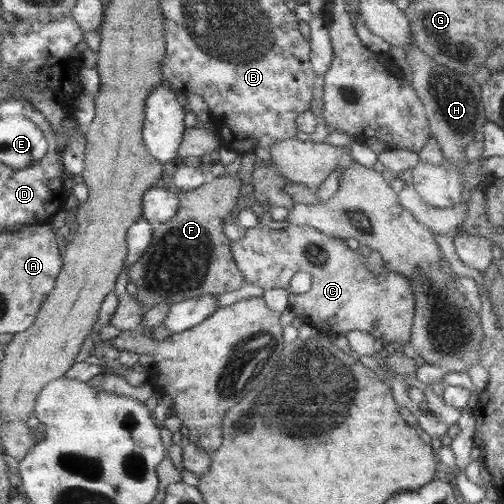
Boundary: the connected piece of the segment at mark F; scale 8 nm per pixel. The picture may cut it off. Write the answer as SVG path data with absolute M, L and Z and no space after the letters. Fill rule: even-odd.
M235 175L205 179L201 186L180 191L180 209L170 222L156 225L152 244L145 258L130 269L130 280L137 288L135 298L146 309L167 301L178 303L205 293L218 295L237 290L245 280L231 255L231 243L224 235L225 218L237 210L240 181Z

